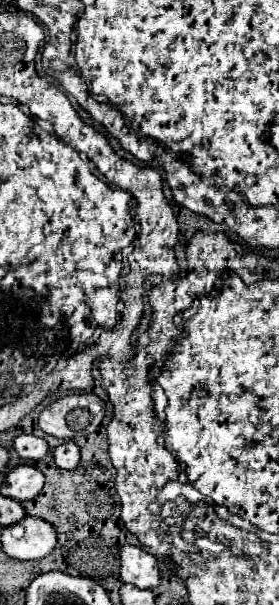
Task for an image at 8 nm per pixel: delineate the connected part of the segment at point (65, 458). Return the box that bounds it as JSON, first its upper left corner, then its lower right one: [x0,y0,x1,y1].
[52,441,80,469]

